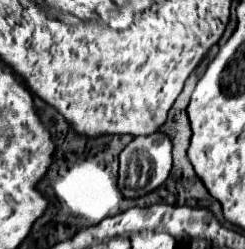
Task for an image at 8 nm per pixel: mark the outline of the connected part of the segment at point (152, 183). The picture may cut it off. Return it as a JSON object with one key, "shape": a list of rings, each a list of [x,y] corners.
{"shape":[[[155,131],[153,135],[135,137],[119,155],[119,189],[125,197],[141,197],[153,189],[157,189],[171,171],[171,139],[163,131]]]}

